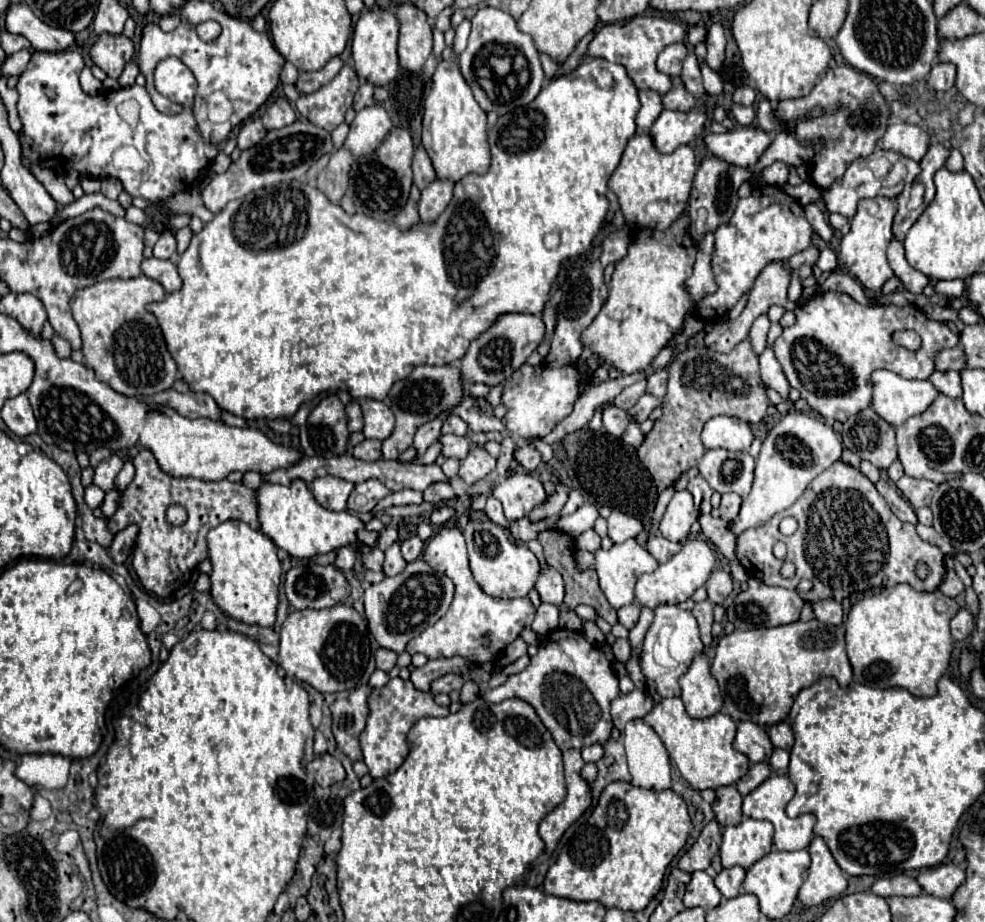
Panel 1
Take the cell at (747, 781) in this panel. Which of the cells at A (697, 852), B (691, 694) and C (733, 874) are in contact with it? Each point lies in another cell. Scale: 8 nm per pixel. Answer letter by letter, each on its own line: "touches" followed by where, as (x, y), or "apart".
A: apart
B: apart
C: apart

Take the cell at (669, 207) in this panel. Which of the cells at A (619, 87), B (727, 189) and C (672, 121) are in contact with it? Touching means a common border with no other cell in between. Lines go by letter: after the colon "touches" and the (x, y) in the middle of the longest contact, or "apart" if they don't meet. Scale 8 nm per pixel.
A: touches (620, 159)
B: touches (691, 187)
C: touches (663, 152)

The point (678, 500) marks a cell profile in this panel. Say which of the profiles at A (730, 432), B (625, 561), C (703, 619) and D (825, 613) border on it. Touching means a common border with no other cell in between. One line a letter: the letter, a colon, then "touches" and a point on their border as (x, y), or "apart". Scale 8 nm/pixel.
A: apart
B: apart
C: apart
D: apart

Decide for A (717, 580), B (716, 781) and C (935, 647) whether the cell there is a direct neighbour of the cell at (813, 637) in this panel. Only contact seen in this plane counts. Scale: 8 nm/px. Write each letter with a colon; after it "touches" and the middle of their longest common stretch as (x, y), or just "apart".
A: apart
B: touches (730, 716)
C: touches (847, 653)

